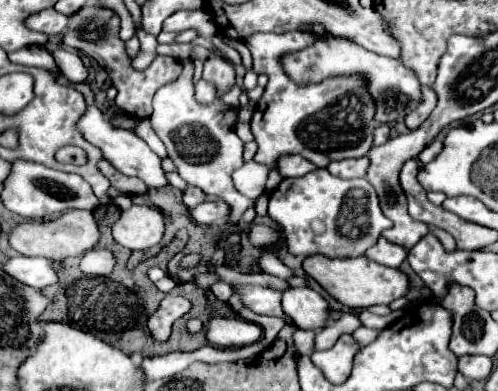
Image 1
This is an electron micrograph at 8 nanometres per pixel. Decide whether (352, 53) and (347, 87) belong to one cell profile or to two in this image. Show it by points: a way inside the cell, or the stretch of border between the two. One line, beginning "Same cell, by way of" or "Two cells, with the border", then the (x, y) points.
Two cells, with the border (308, 85), (308, 83), (321, 83), (323, 80), (327, 80), (327, 78), (361, 77), (364, 80), (367, 92), (375, 103), (374, 117)

